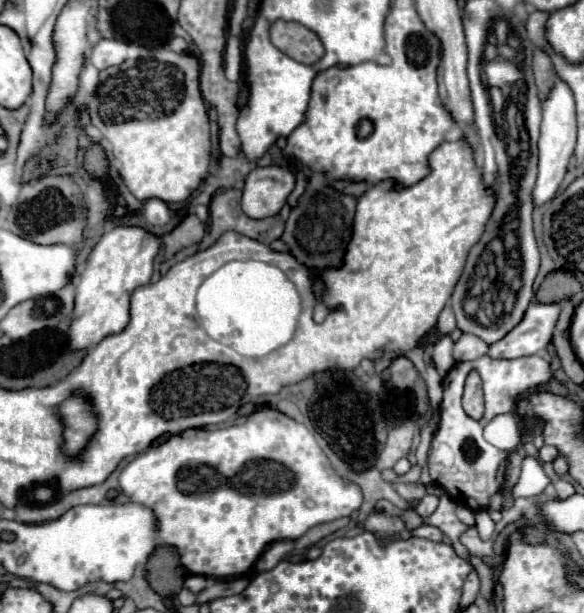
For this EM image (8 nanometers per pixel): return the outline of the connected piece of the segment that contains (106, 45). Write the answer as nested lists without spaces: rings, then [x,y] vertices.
[[[99,40],[89,54],[89,62],[99,70],[117,66],[127,58],[127,44],[119,40]]]

